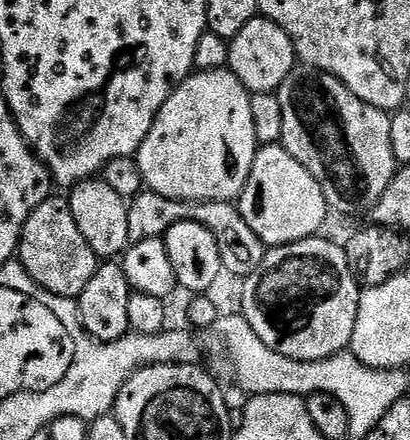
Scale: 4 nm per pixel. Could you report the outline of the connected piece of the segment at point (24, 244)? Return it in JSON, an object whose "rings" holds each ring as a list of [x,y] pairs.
{"rings":[[[51,197],[46,199],[28,217],[22,230],[22,240],[18,242],[17,262],[46,291],[65,299],[77,300],[88,289],[88,281],[97,273],[100,260],[92,245],[84,241],[76,217],[72,217],[69,198]]]}

